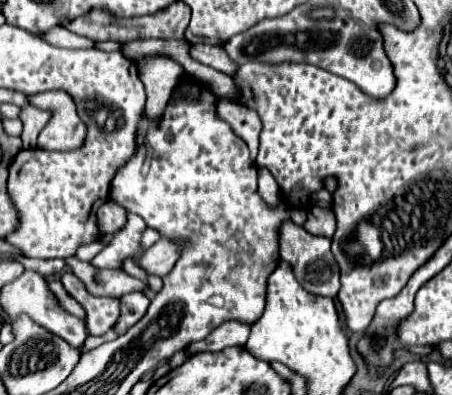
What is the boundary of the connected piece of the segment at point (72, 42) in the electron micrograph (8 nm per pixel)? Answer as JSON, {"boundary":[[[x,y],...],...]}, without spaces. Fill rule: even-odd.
{"boundary":[[[57,27],[57,29],[49,29],[49,33],[37,33],[37,37],[41,37],[43,41],[49,41],[49,45],[59,45],[59,47],[77,47],[77,49],[89,49],[95,45],[95,41],[85,39],[81,35],[69,33],[65,27]]]}

